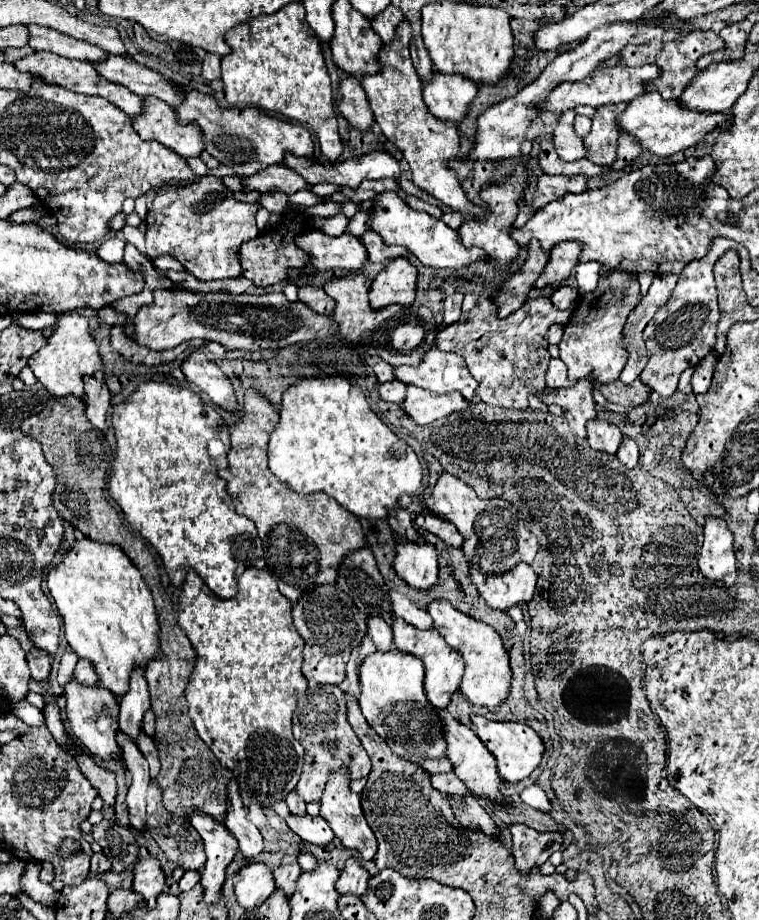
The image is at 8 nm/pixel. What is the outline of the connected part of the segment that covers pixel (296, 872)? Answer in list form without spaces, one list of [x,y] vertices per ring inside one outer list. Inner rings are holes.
[[[293,863],[293,865],[281,865],[279,869],[273,871],[277,889],[283,891],[283,895],[285,895],[287,899],[289,899],[291,893],[295,893],[295,881],[299,879],[301,873],[303,873],[303,871],[301,871],[299,863]]]

